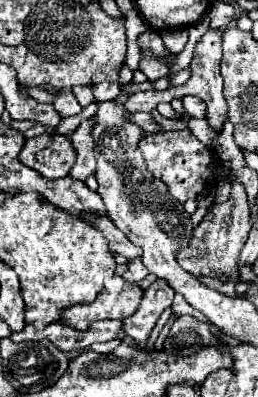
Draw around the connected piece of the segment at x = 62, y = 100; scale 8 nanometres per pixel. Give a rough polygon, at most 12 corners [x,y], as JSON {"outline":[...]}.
{"outline":[[45,89],[53,93],[53,107],[61,117],[81,113],[71,91]]}

